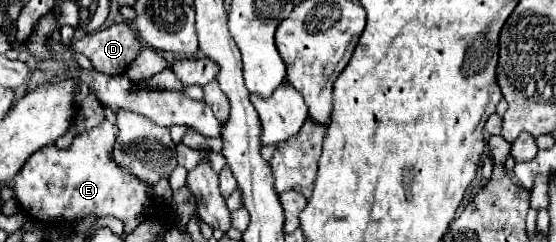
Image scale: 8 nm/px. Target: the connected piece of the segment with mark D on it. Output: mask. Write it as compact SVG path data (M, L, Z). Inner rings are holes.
M114 23L78 39L72 49L84 53L96 71L106 75L124 75L128 65L138 57L142 45L128 23Z

